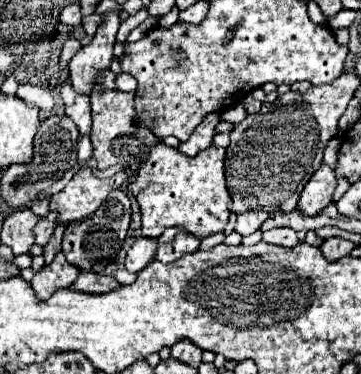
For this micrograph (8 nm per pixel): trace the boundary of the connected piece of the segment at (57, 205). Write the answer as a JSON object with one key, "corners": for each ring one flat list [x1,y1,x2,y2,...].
{"corners":[[83,167,75,177,65,185,63,191,51,197,51,211,55,211,59,221,71,223,91,215,113,189,119,189,127,175,123,171,115,173,109,179,99,179,91,173,89,167]]}

